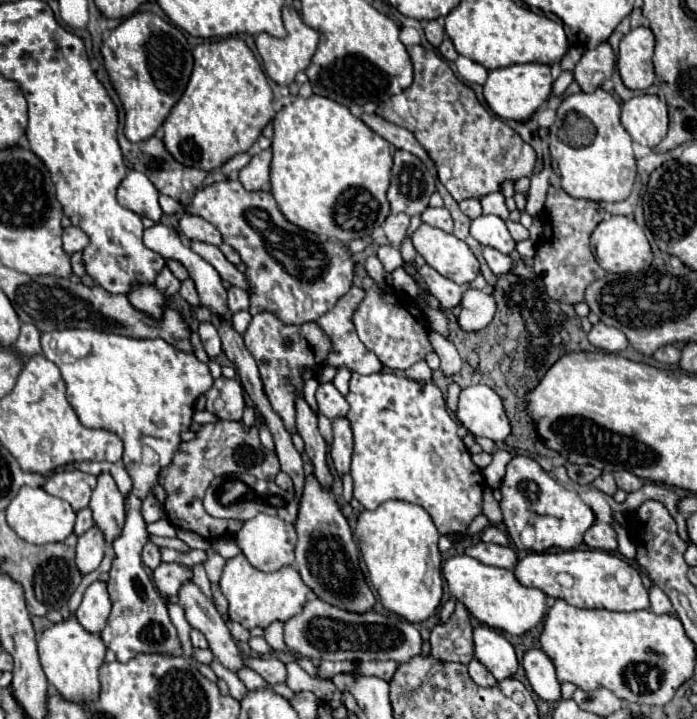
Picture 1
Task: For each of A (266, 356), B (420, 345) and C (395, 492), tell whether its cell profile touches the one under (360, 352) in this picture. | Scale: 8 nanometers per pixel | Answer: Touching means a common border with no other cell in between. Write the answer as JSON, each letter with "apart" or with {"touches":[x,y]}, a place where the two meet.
{"A":{"touches":[327,336]},"B":{"touches":[357,333]},"C":{"touches":[367,374]}}

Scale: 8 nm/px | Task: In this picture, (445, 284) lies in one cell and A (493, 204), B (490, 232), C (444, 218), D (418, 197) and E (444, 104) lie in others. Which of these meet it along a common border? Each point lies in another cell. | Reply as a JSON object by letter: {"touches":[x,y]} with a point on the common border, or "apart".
{"A":"apart","B":"apart","C":"apart","D":"apart","E":"apart"}

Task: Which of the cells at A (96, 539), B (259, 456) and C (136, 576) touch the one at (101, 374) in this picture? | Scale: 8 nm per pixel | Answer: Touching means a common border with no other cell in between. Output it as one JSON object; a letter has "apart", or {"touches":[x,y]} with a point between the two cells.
{"A":"apart","B":{"touches":[161,469]},"C":{"touches":[136,495]}}

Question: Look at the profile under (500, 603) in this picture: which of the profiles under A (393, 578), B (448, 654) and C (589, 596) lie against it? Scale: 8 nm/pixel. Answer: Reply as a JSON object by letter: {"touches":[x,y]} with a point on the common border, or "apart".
{"A":{"touches":[440,568]},"B":{"touches":[465,606]},"C":{"touches":[528,586]}}

